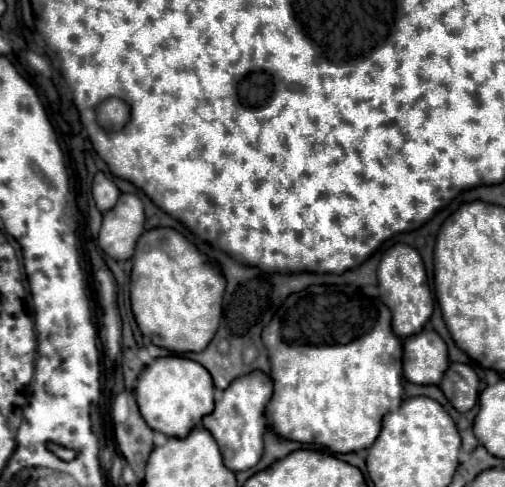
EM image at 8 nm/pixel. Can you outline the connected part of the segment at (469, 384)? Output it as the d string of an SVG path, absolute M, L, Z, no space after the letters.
M451 363L443 381L441 381L441 391L449 399L449 403L465 413L477 403L479 395L479 377L469 365L463 363Z

